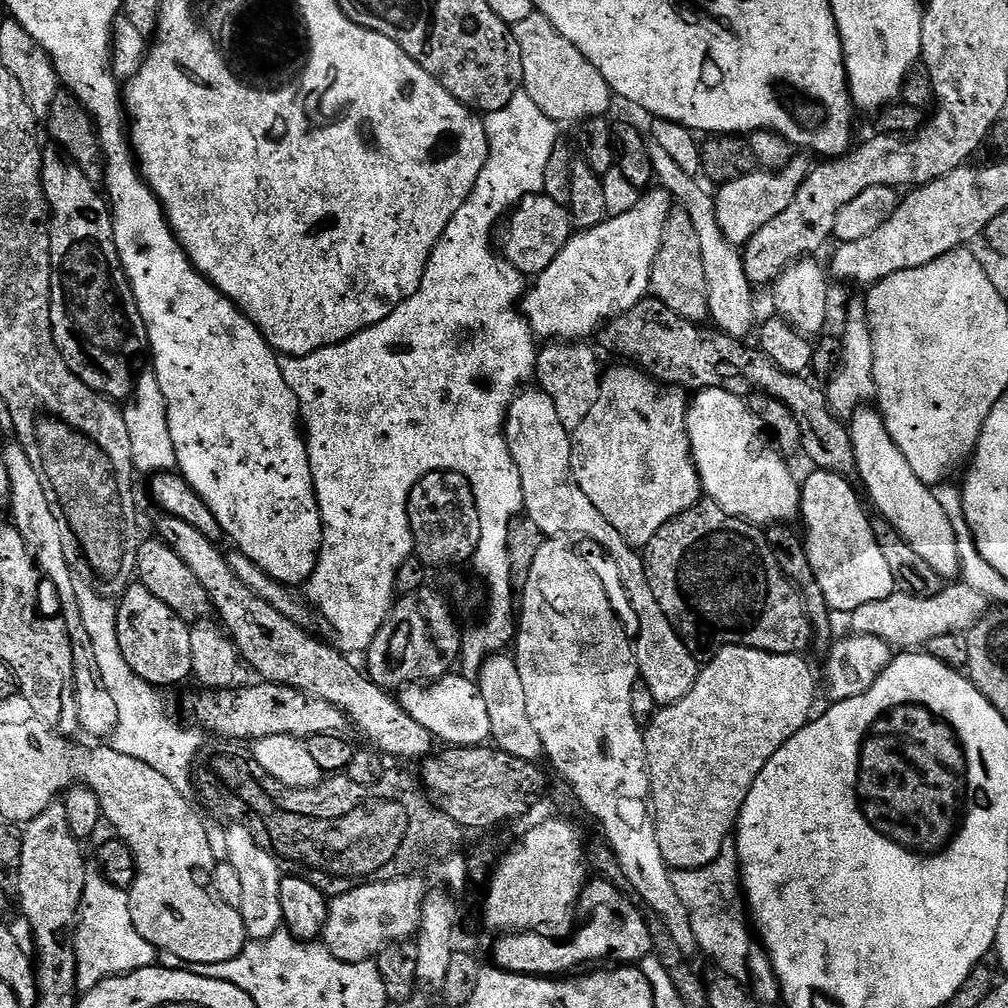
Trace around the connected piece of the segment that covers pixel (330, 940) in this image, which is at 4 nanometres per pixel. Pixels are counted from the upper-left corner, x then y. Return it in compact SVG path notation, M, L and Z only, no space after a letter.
M405 878L385 884L367 884L331 899L322 935L325 947L340 961L357 964L379 956L389 944L412 940L420 931L420 911L426 895L422 881Z

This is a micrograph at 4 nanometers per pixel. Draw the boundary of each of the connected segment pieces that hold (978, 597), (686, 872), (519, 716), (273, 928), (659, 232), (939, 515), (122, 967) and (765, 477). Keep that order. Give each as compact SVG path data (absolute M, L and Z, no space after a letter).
M952 582L936 596L911 596L897 590L885 601L869 602L851 612L851 631L855 635L873 635L884 639L896 650L920 650L942 635L967 634L990 611L990 601L979 587L971 588L963 582Z
M726 846L722 854L705 868L682 868L672 872L674 890L682 898L682 906L690 914L690 926L694 926L694 938L701 953L705 952L725 976L744 982L748 979L750 948L754 932L750 927L750 913L742 895L740 856L735 847Z
M508 654L490 656L480 667L478 683L482 690L482 699L486 701L486 710L490 713L490 730L495 747L516 760L543 761L545 754L542 738L538 735L538 730L534 730L534 722L530 722L530 709L526 706L526 690L522 687L522 674L518 674L515 659Z
M231 825L224 836L224 848L228 851L227 863L238 870L242 877L242 906L240 917L244 920L244 929L248 931L249 941L271 940L284 924L282 898L279 896L282 879L282 864L268 849L263 848L256 836L246 826Z
M656 186L641 195L634 210L612 216L597 228L577 231L561 253L554 258L553 264L537 275L524 293L522 311L532 327L532 335L544 342L584 342L595 337L601 331L602 325L613 316L622 315L638 301L645 299L650 292L652 267L658 258L664 231L673 211L674 201L671 193Z
M862 407L851 418L850 431L858 480L864 483L873 506L880 511L877 513L890 521L898 535L914 546L914 551L934 569L934 574L938 574L945 582L955 581L961 575L957 525L952 525L947 510L932 493L935 491L923 484L914 470L910 470L910 462L906 462L902 450L898 450L883 416L875 407Z
M99 874L89 875L84 887L84 902L80 909L80 922L76 929L77 987L88 991L110 977L137 972L157 963L158 949L138 930L134 930L134 918L130 918L128 892L110 886Z
M705 388L697 391L695 396L688 410L688 440L692 443L691 457L696 462L703 495L722 506L726 514L757 526L784 526L792 519L796 520L801 515L801 481L796 481L795 474L788 469L789 461L774 447L749 401L717 388Z

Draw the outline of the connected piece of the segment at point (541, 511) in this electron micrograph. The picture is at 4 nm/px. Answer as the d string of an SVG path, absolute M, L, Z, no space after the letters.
M532 386L521 391L508 407L506 425L508 448L514 462L520 467L522 492L524 494L524 512L532 519L532 524L548 538L560 538L569 532L572 536L585 536L596 544L608 548L616 568L620 571L620 580L624 583L624 592L632 603L632 612L640 623L640 629L634 632L636 666L639 679L650 686L657 705L667 706L686 698L694 690L694 682L700 676L701 665L697 657L682 642L674 626L662 614L654 590L650 590L648 575L644 569L644 557L632 545L626 543L622 534L598 514L594 502L582 494L578 482L572 476L572 436L562 426L558 410L554 407L554 398Z

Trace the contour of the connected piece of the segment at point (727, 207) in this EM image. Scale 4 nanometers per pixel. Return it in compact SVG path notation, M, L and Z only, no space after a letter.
M795 158L780 171L757 170L746 174L746 178L734 178L734 182L719 185L714 199L722 234L726 234L731 244L747 244L750 238L754 238L754 234L758 234L758 230L762 230L762 226L766 226L766 222L778 218L778 214L782 214L782 210L786 210L786 206L794 202L794 194L798 194L809 171L810 164L801 158Z

